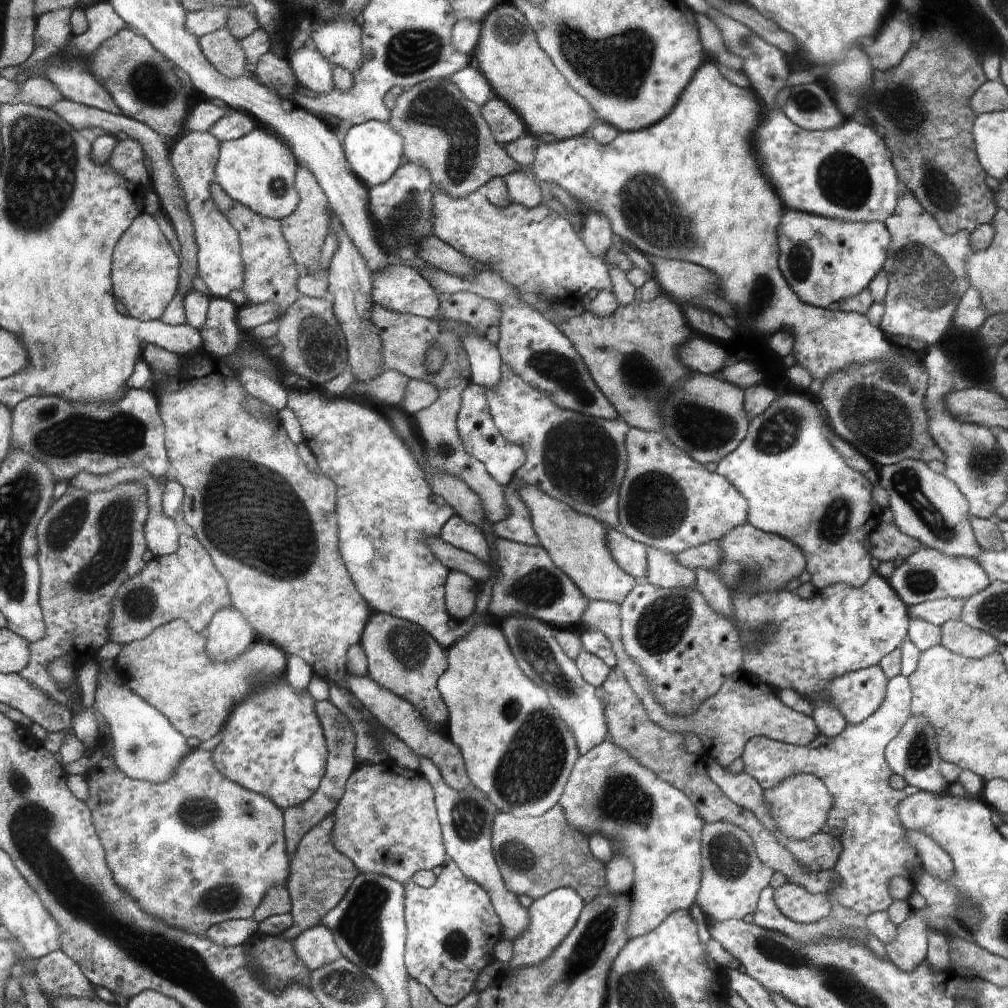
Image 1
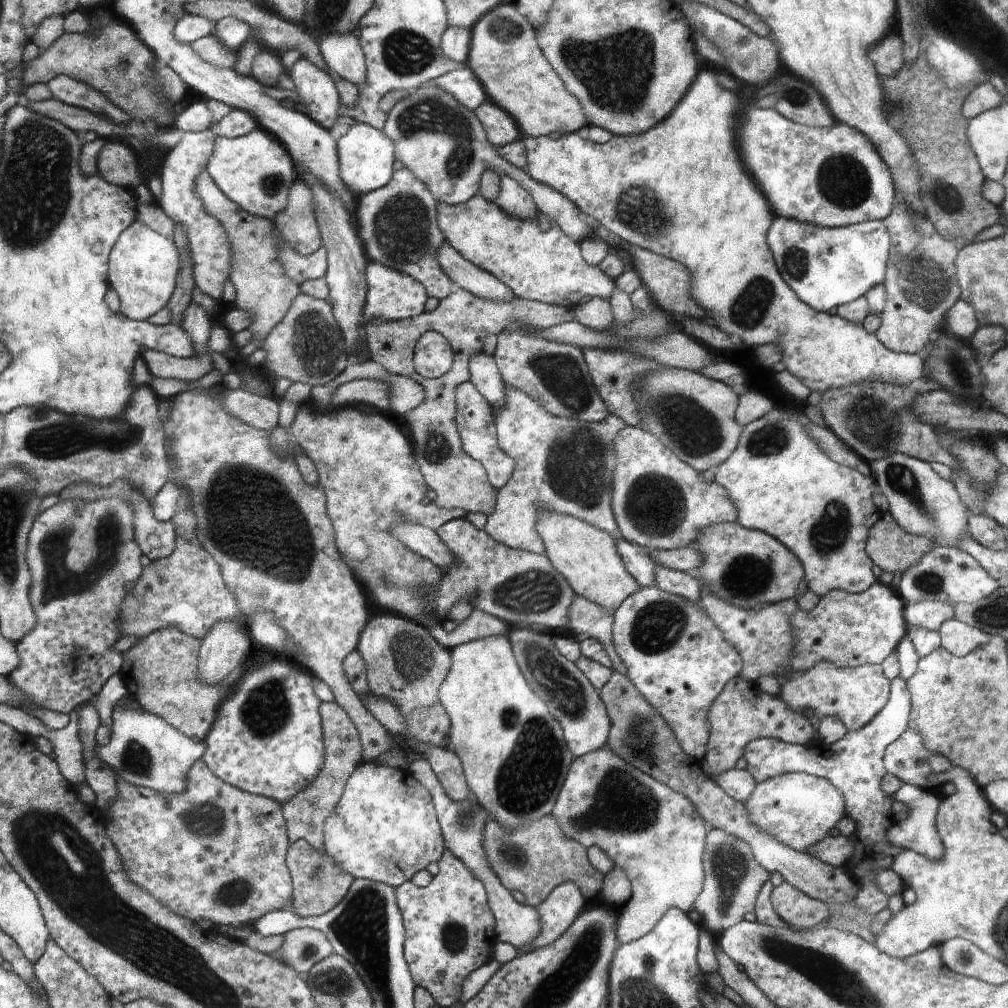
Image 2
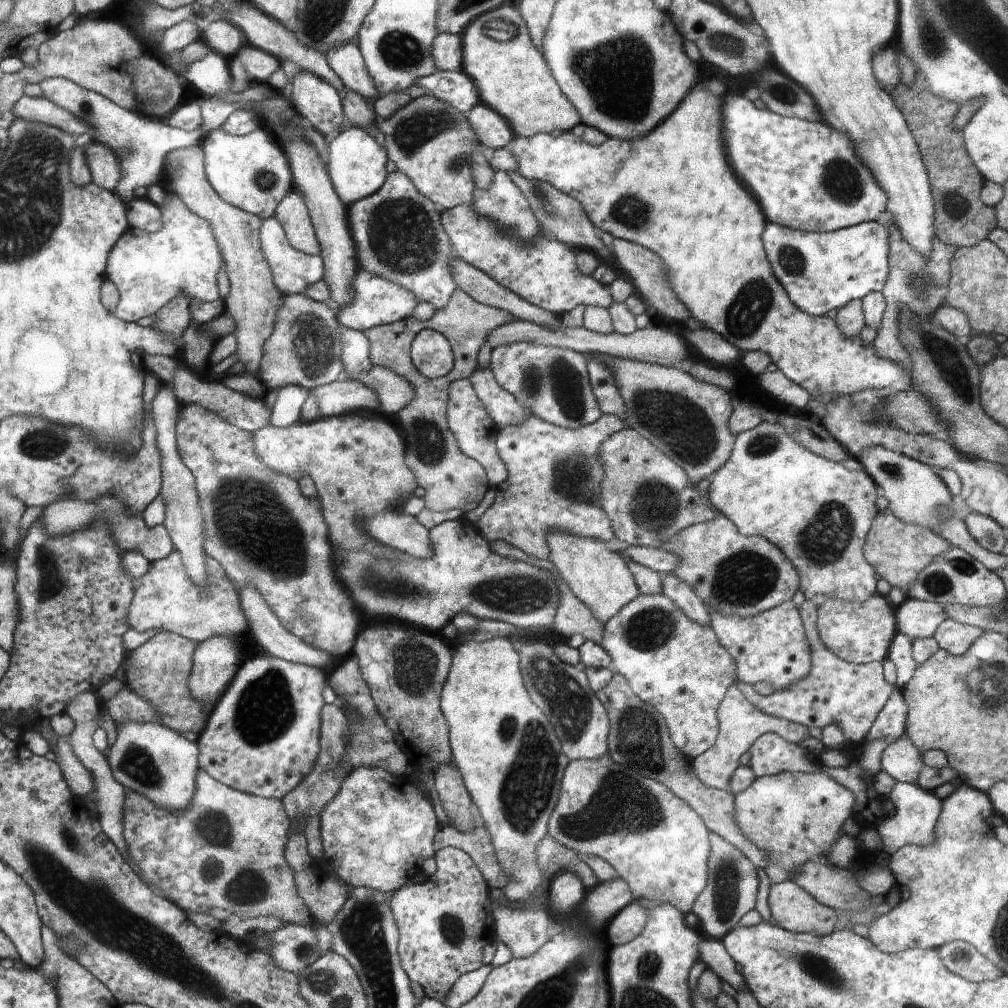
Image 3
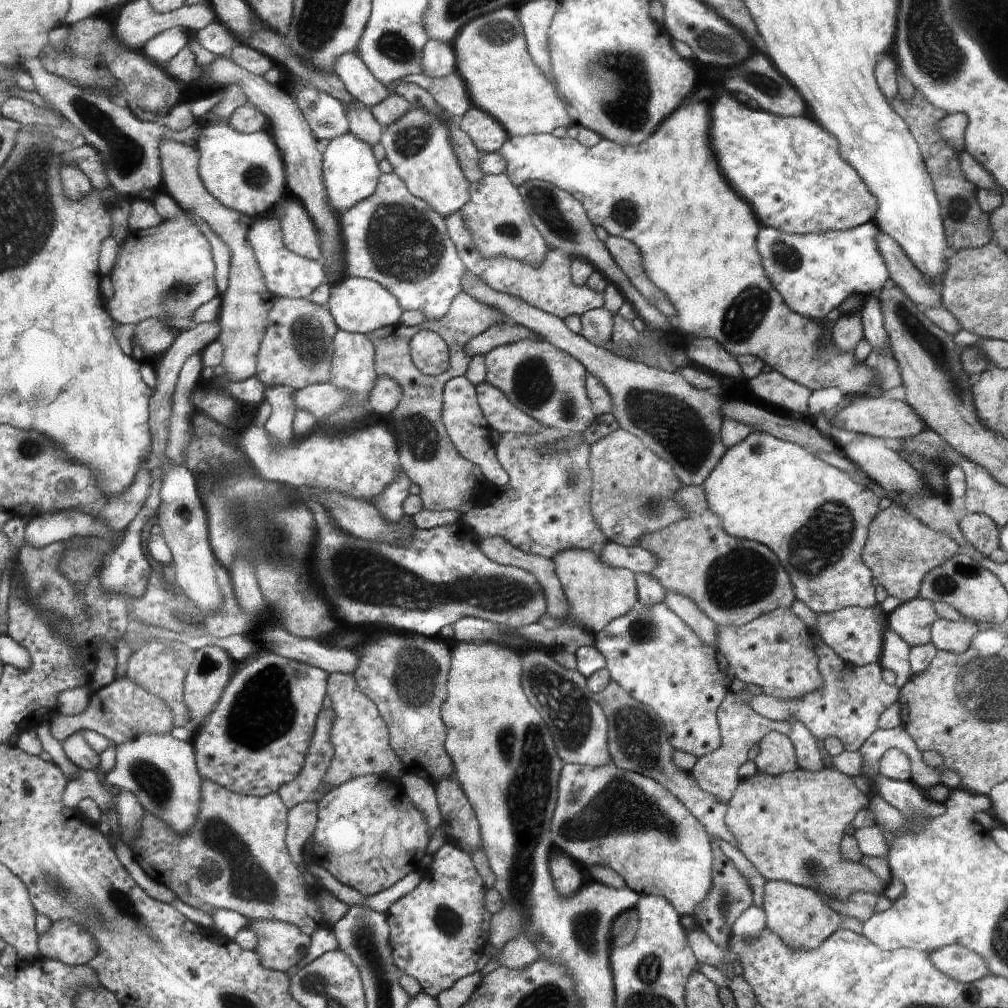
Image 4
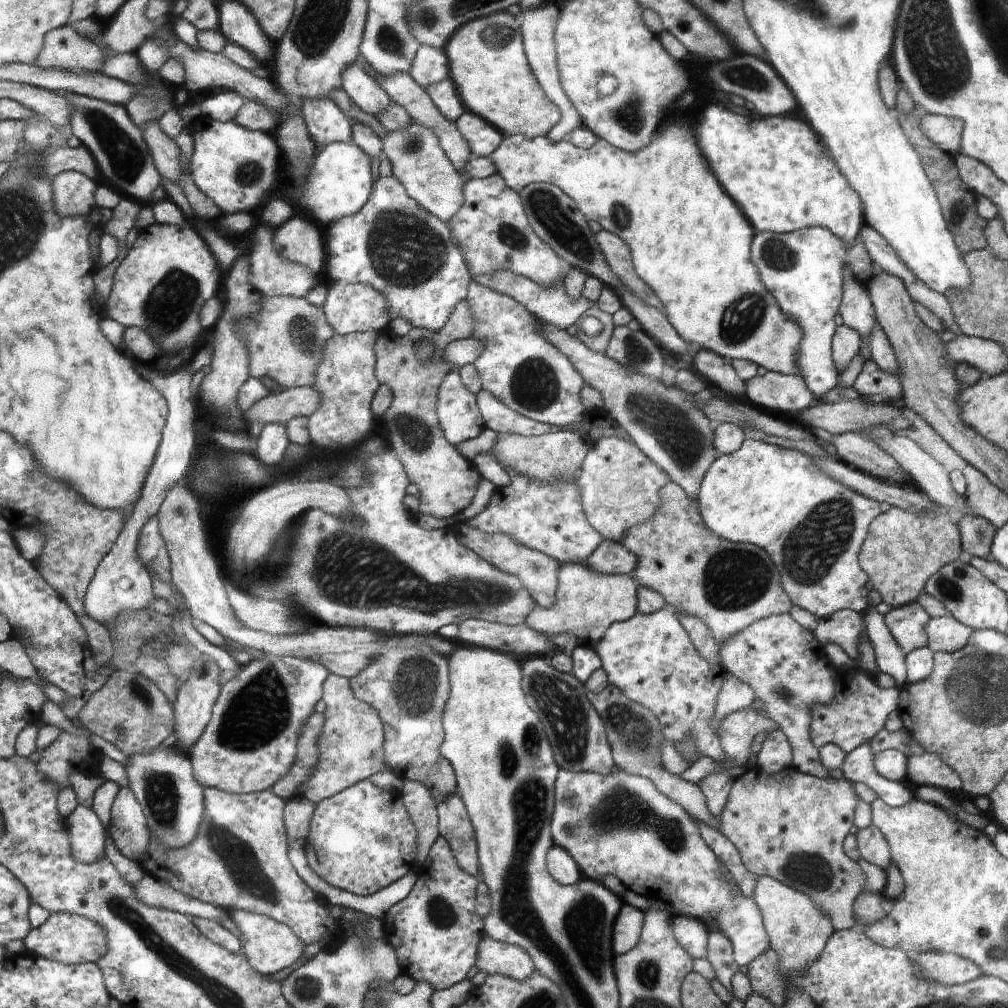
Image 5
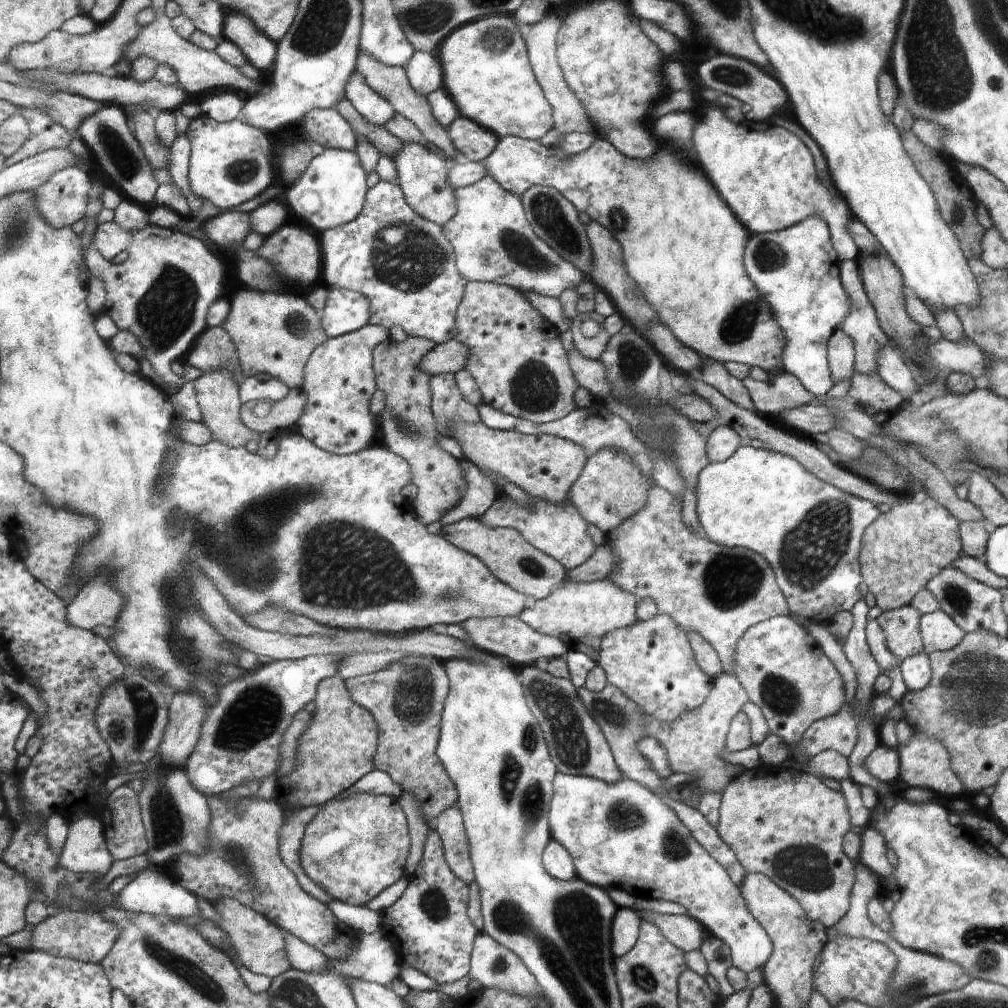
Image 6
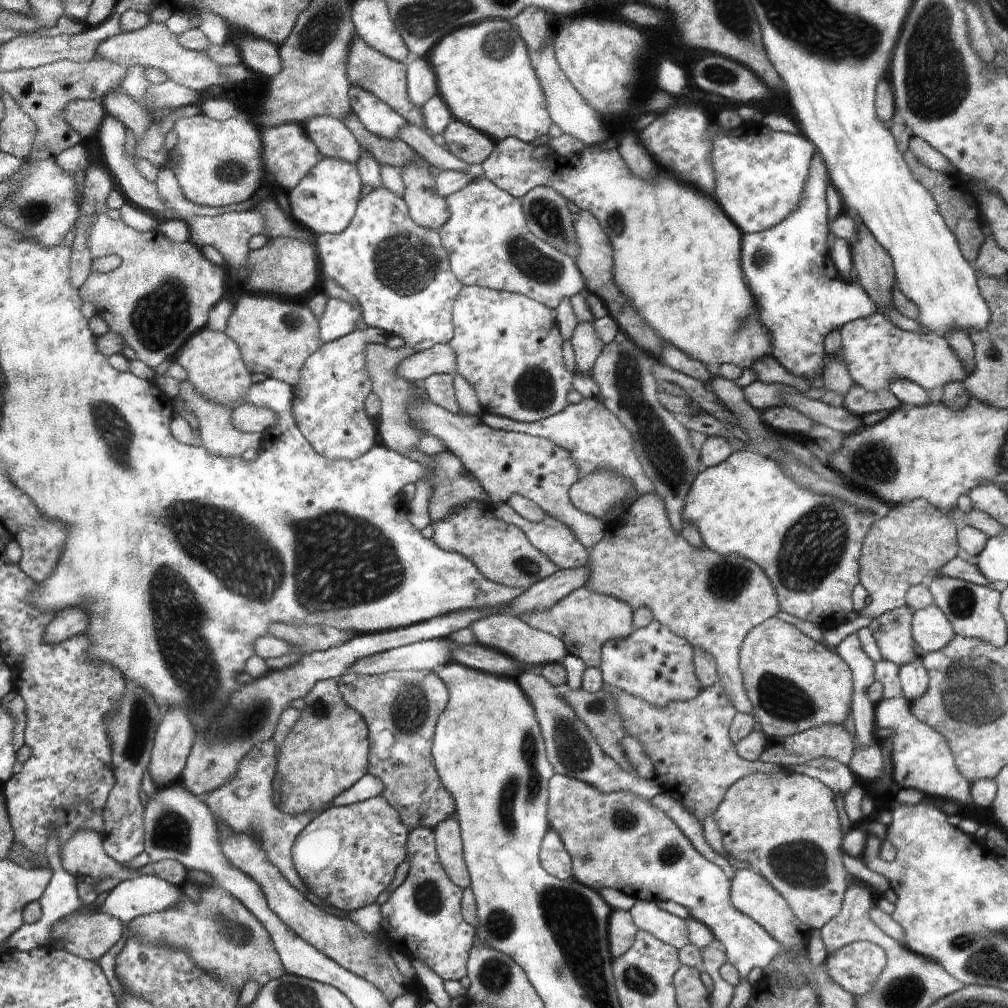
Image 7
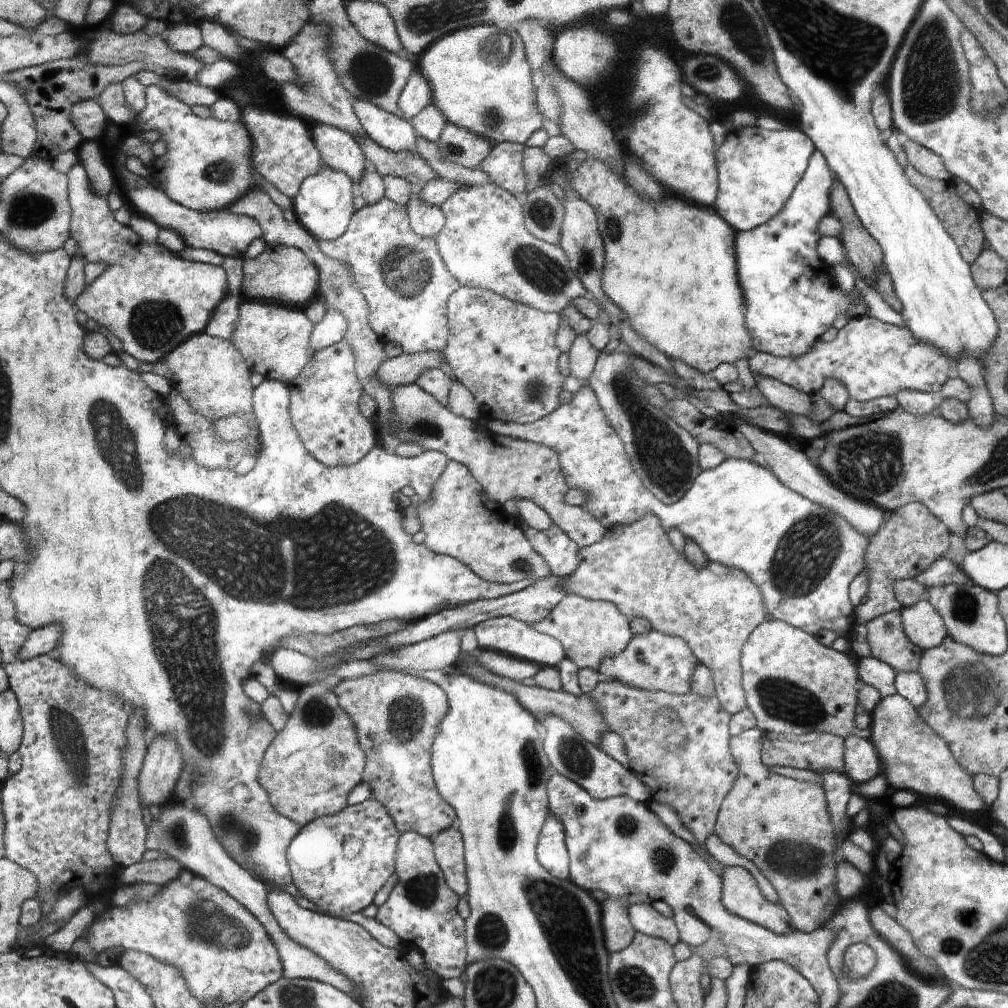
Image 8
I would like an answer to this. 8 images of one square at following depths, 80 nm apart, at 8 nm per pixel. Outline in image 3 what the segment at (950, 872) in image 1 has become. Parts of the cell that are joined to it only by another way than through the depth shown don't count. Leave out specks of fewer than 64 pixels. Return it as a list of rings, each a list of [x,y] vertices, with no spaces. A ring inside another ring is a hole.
[[[900,781],[892,787],[888,799],[895,806],[895,814],[890,818],[884,818],[876,825],[884,852],[891,856],[903,845],[924,848],[934,846],[937,838],[935,826],[943,801],[934,792],[924,790],[916,783],[901,783]]]

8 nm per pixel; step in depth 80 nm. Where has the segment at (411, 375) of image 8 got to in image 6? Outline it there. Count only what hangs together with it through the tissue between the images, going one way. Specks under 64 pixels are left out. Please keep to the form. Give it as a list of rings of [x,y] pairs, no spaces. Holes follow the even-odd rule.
[[[450,338],[443,343],[438,343],[424,358],[420,368],[428,371],[429,375],[440,373],[456,374],[465,368],[465,362],[470,354],[470,347],[456,338]]]

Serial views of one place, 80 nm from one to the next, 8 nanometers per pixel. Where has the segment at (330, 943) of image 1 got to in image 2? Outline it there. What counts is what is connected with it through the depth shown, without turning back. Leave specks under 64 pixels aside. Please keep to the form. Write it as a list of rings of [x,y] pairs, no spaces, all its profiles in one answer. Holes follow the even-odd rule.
[[[298,928],[284,934],[281,960],[296,973],[306,975],[320,960],[333,954],[333,947],[322,932]]]

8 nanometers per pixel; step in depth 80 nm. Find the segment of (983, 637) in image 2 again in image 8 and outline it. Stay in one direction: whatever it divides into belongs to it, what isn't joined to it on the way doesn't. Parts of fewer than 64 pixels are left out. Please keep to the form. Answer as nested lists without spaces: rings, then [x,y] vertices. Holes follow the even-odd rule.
[[[930,601],[916,602],[914,606],[902,607],[900,620],[906,638],[922,651],[940,646],[948,632],[944,628],[942,616],[934,612]]]

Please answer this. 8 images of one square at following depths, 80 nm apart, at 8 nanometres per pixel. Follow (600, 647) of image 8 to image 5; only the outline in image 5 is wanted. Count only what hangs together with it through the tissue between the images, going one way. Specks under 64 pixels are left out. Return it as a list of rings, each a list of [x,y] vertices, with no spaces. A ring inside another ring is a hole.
[[[564,563],[558,576],[555,606],[548,608],[536,603],[525,623],[547,637],[570,633],[579,640],[578,645],[594,649],[612,623],[628,620],[638,612],[638,584],[631,576],[597,573],[585,564]]]

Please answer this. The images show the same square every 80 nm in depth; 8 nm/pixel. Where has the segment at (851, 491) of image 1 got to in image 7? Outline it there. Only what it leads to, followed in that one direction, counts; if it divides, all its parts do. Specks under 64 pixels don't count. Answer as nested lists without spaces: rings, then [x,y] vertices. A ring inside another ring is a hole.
[[[744,448],[744,450],[734,451],[723,463],[716,466],[702,466],[701,470],[696,473],[691,489],[688,491],[682,518],[683,520],[690,519],[698,527],[704,539],[704,545],[713,551],[721,555],[740,555],[759,564],[760,568],[765,570],[765,573],[769,576],[771,583],[777,590],[780,611],[796,616],[800,620],[814,622],[818,628],[822,628],[823,630],[830,628],[830,622],[846,622],[848,614],[852,613],[852,590],[855,590],[860,582],[859,558],[864,537],[876,519],[873,511],[861,511],[854,508],[852,504],[840,500],[840,498],[812,492],[812,490],[800,486],[796,482],[796,479],[792,475],[789,475],[785,466],[778,459],[763,457],[753,449]]]

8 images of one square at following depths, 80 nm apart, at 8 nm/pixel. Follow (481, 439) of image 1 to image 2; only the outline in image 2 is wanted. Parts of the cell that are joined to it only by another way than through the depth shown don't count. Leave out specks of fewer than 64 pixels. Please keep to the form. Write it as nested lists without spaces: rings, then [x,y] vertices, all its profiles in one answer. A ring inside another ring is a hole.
[[[463,382],[458,385],[455,400],[455,422],[459,436],[462,438],[464,452],[484,466],[484,469],[487,470],[487,477],[490,478],[490,482],[496,490],[503,488],[504,484],[511,480],[512,472],[515,472],[516,462],[506,452],[498,448],[494,410],[471,382]]]

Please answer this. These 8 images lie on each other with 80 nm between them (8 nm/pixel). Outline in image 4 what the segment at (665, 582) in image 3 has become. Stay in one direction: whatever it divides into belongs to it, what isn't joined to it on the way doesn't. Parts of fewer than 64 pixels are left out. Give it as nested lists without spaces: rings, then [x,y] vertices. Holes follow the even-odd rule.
[[[668,591],[663,600],[699,637],[711,647],[717,644],[717,626],[691,597]]]

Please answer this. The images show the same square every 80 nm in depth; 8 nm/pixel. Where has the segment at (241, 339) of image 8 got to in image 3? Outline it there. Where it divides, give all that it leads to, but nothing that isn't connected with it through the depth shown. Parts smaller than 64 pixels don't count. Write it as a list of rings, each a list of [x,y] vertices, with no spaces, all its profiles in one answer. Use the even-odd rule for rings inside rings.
[[[294,293],[286,296],[283,300],[283,307],[278,312],[274,330],[263,344],[264,352],[256,375],[267,391],[277,386],[285,387],[288,385],[303,386],[310,391],[341,379],[345,368],[345,364],[341,359],[341,351],[343,350],[341,335],[343,334],[343,329],[344,326],[340,324],[331,304],[312,300],[311,297],[306,296],[304,293]]]

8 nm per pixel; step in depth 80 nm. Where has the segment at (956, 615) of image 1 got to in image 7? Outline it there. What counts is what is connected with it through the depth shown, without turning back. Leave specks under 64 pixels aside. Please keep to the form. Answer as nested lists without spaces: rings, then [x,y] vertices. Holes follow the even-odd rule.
[[[906,604],[877,616],[870,623],[884,661],[901,667],[925,654],[912,634],[913,612]]]

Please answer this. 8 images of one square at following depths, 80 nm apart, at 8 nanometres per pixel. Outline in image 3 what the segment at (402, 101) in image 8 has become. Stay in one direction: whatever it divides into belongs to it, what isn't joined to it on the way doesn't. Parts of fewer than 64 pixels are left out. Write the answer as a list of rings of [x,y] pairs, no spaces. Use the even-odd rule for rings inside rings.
[[[440,32],[434,40],[433,55],[439,70],[461,69],[464,58],[462,34]]]

